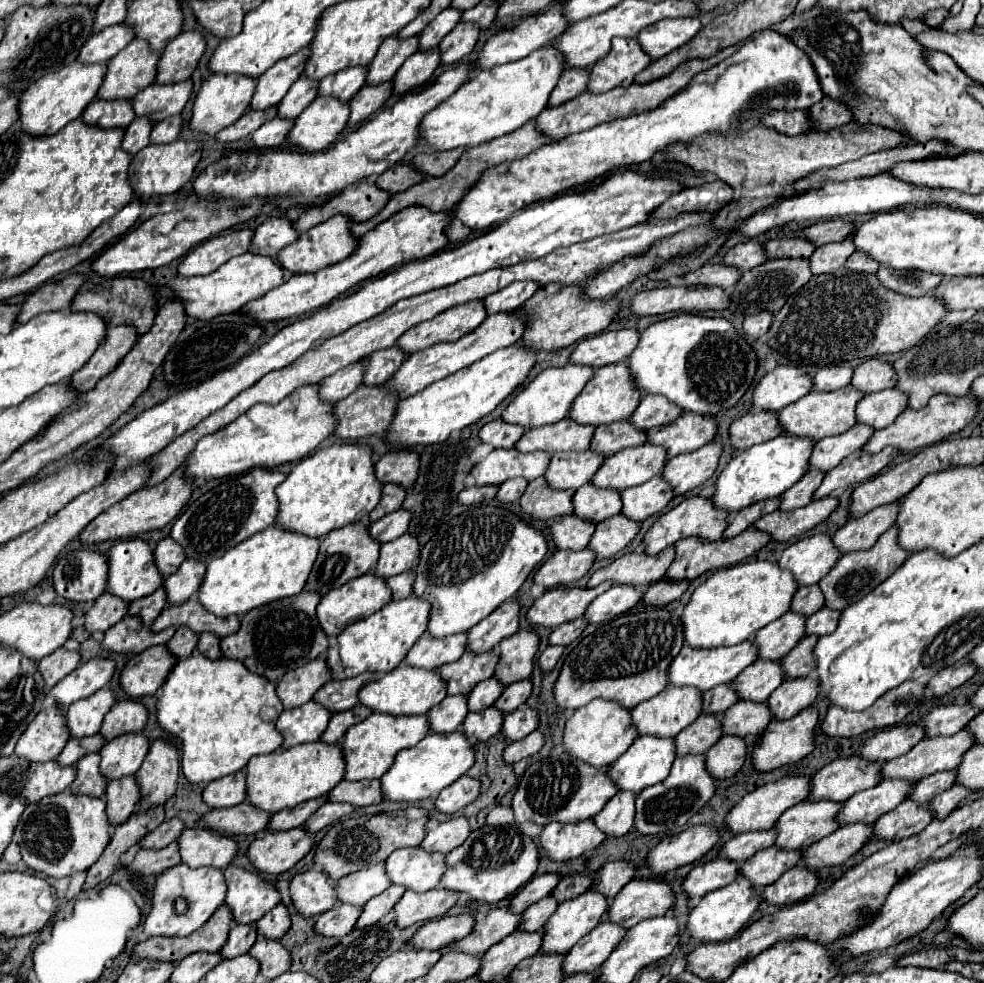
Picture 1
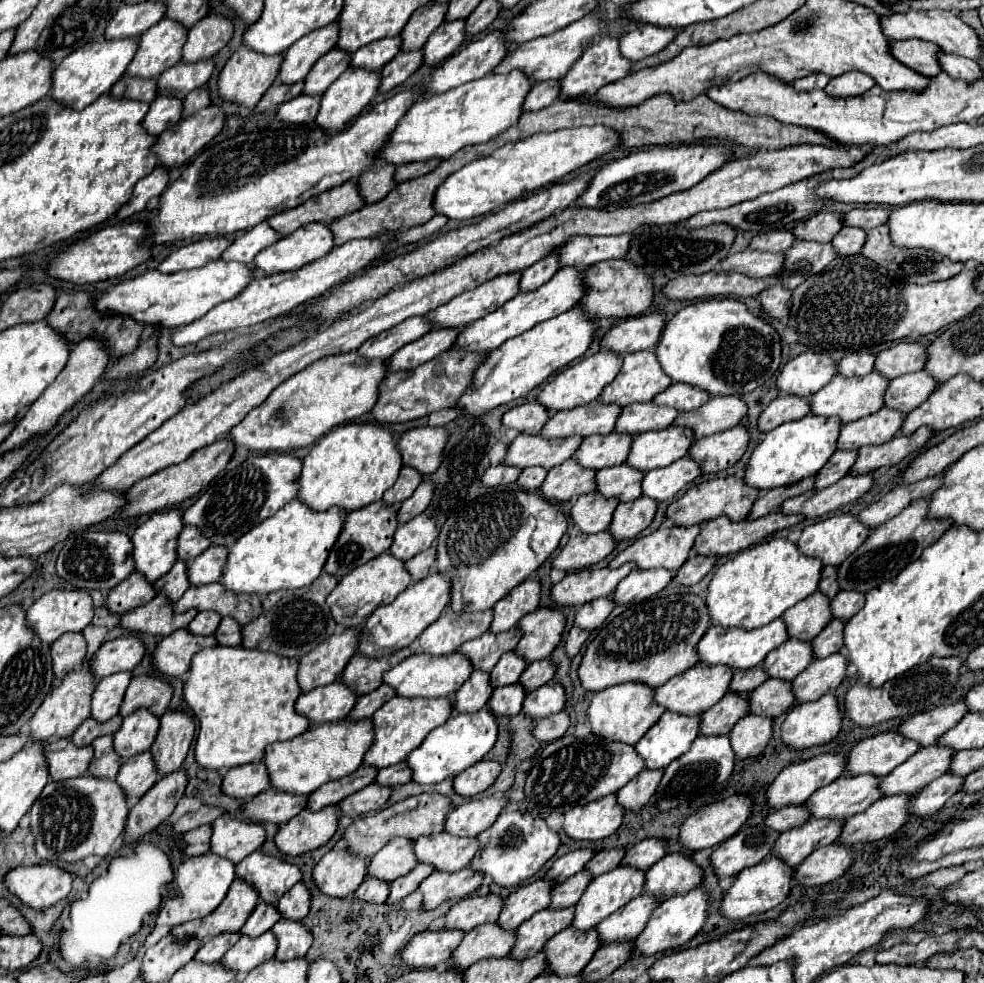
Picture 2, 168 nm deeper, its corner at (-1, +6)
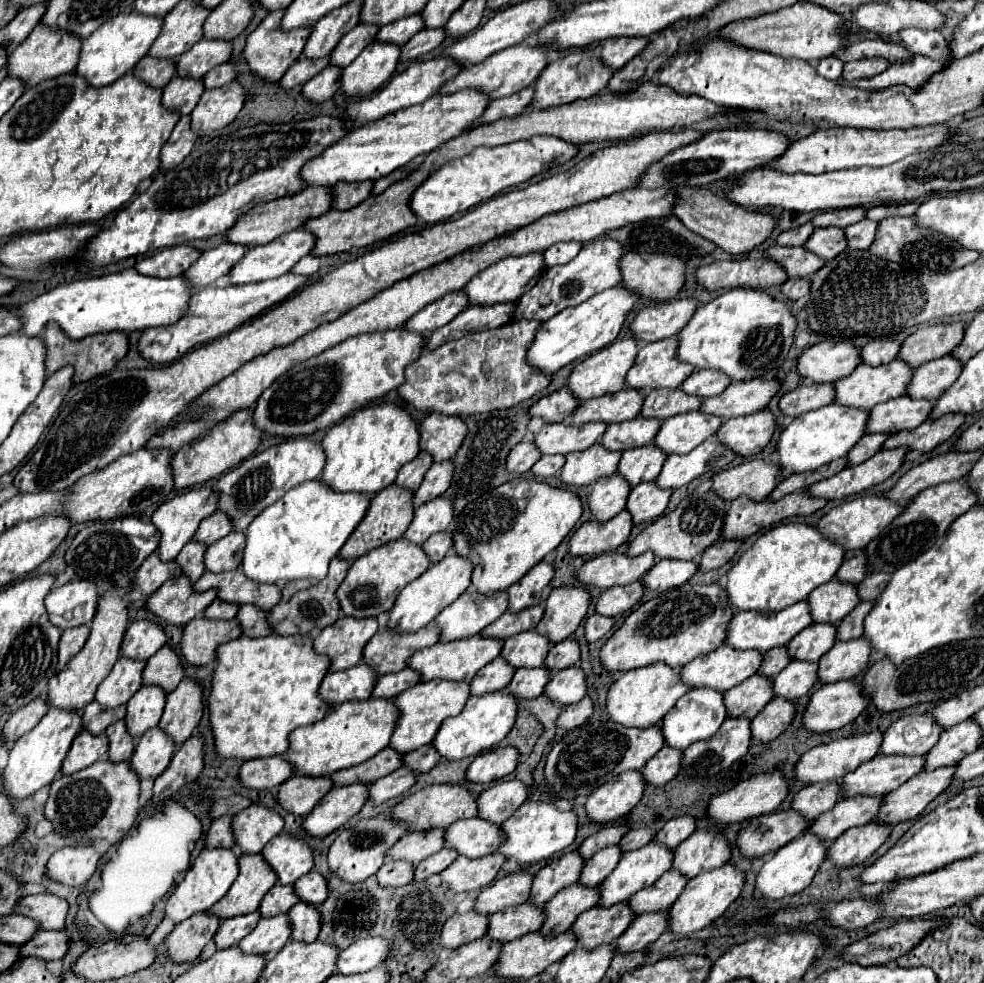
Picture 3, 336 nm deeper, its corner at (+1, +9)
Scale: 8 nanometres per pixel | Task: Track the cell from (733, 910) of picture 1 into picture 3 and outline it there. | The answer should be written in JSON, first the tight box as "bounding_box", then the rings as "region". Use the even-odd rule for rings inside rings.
{"bounding_box":[754,833,826,901],"region":[[[804,833],[796,839],[792,839],[788,845],[784,845],[782,849],[778,849],[760,869],[760,873],[756,875],[756,891],[754,895],[756,897],[762,897],[766,901],[780,901],[784,897],[790,897],[790,895],[796,895],[800,893],[802,889],[806,889],[816,873],[816,869],[822,865],[826,857],[826,847],[824,843],[820,843],[818,837],[810,835],[810,833]]]}

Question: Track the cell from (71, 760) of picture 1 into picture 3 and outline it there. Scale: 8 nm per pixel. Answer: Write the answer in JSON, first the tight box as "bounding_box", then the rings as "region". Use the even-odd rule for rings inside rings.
{"bounding_box":[82,701,126,735],"region":[[[92,701],[82,711],[82,729],[88,731],[90,735],[100,735],[108,725],[124,719],[124,715],[126,715],[126,707],[124,705],[120,705],[120,707],[116,707],[112,711],[112,709],[104,709],[96,701]]]}

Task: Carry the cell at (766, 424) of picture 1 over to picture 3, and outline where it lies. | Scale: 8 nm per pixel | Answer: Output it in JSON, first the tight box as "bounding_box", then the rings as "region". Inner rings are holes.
{"bounding_box":[778,383,834,417],"region":[[[802,383],[794,391],[782,395],[778,407],[780,407],[782,415],[798,417],[802,413],[830,405],[832,399],[834,399],[834,387],[830,383],[826,383],[826,385]]]}

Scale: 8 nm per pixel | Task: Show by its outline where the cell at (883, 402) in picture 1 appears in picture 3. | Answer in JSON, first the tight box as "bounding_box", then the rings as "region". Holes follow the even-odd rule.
{"bounding_box":[906,355,962,401],"region":[[[950,355],[924,363],[914,369],[914,375],[906,387],[906,395],[912,395],[914,399],[936,401],[958,379],[960,371],[962,365]]]}

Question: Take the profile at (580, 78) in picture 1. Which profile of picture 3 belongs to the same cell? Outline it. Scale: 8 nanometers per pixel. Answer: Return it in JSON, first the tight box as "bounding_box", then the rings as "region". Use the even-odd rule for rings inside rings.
{"bounding_box":[484,87,532,123],"region":[[[526,87],[518,91],[516,95],[508,95],[504,99],[494,99],[488,109],[484,111],[484,123],[496,121],[500,117],[510,117],[524,113],[528,109],[528,103],[532,103],[532,87]]]}

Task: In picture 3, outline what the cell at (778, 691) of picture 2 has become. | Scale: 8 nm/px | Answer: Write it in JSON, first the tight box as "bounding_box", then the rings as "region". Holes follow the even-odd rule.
{"bounding_box":[772,661,816,701],"region":[[[792,661],[784,671],[780,671],[772,679],[772,689],[776,697],[784,697],[788,701],[794,701],[810,691],[810,687],[816,683],[816,663],[806,661]]]}

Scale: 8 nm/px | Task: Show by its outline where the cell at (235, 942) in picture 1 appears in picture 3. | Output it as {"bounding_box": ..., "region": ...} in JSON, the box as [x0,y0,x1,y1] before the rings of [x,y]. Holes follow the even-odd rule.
{"bounding_box":[260,885,300,917],"region":[[[274,885],[262,899],[260,903],[260,915],[262,917],[274,917],[274,915],[280,915],[280,913],[286,913],[296,901],[300,901],[294,891],[292,891],[292,885]]]}

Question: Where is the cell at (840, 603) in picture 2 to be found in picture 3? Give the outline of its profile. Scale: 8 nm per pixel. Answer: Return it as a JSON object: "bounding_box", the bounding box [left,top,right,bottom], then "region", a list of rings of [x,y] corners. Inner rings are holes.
{"bounding_box":[856,573,890,601],"region":[[[888,573],[868,575],[862,583],[856,585],[856,587],[858,587],[858,599],[860,599],[860,601],[874,601],[874,599],[880,595],[882,587],[888,583],[888,579],[890,579]]]}

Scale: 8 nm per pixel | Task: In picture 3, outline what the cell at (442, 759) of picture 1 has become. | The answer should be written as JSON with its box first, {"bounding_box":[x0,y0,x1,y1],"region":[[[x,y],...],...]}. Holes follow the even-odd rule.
{"bounding_box":[432,691,516,761],"region":[[[496,691],[492,695],[488,693],[482,697],[470,697],[460,715],[444,719],[432,741],[432,747],[446,761],[460,761],[464,757],[478,755],[480,751],[498,745],[506,737],[506,733],[514,725],[514,717],[516,717],[516,699],[506,691]]]}

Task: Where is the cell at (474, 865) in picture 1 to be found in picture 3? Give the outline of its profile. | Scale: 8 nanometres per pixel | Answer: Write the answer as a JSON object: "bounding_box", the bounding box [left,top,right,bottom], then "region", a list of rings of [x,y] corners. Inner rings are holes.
{"bounding_box":[496,801,576,867],"region":[[[526,801],[510,819],[500,825],[504,841],[500,843],[496,853],[502,853],[506,859],[516,859],[522,867],[542,863],[574,841],[576,827],[576,815],[572,811],[558,811],[554,803]]]}

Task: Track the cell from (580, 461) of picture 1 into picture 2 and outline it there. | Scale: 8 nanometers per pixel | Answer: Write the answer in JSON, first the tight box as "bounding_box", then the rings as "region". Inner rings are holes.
{"bounding_box":[574,432,634,470],"region":[[[610,432],[606,436],[602,434],[586,436],[580,448],[576,450],[574,458],[582,462],[582,466],[592,466],[594,470],[624,464],[632,440],[634,440],[632,434],[620,434],[620,432]]]}

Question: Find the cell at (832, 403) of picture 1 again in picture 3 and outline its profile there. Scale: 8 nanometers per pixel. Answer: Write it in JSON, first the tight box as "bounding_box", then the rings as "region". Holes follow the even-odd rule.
{"bounding_box":[834,359,912,411],"region":[[[894,359],[892,363],[886,363],[880,367],[870,367],[870,365],[860,363],[850,375],[834,381],[834,403],[844,405],[844,407],[856,407],[856,409],[862,407],[862,409],[870,411],[878,403],[904,395],[910,377],[912,377],[912,369],[906,363],[902,363],[900,359]]]}

